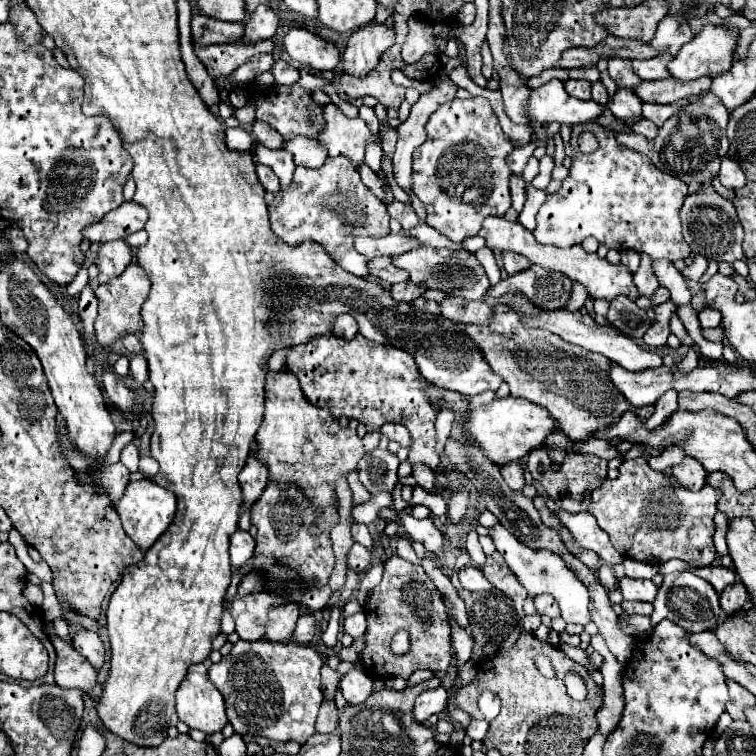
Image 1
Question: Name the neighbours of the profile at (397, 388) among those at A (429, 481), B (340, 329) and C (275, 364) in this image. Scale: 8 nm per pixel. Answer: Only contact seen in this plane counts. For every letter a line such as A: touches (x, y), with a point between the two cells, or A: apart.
A: touches (425, 465)
B: touches (344, 337)
C: touches (286, 357)

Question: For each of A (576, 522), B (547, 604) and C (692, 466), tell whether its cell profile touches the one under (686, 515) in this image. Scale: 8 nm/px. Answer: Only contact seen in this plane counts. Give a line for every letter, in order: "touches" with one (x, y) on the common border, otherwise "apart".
A: touches (606, 533)
B: apart
C: touches (685, 486)

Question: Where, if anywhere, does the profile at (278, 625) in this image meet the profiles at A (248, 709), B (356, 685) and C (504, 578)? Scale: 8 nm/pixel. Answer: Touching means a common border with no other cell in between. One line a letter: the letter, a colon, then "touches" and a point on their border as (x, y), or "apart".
A: touches (277, 641)
B: apart
C: apart

